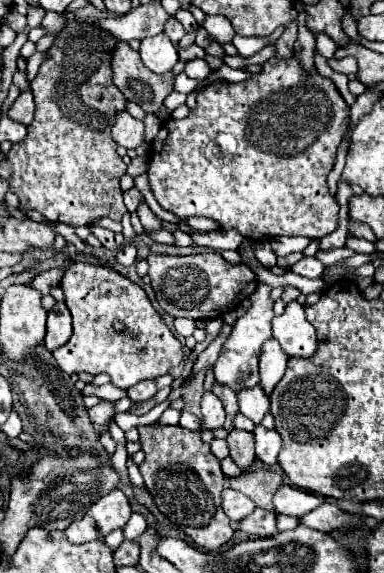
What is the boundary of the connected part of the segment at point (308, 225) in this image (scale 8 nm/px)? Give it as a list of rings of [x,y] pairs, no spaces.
[[[271,58],[263,64],[263,72],[257,74],[251,80],[245,80],[241,84],[209,84],[205,90],[197,94],[197,106],[189,112],[187,118],[183,120],[165,120],[159,134],[151,142],[151,158],[149,158],[149,186],[161,204],[161,208],[173,212],[179,218],[193,218],[193,216],[205,216],[221,224],[223,230],[235,228],[239,234],[243,234],[249,240],[269,240],[277,236],[307,236],[307,238],[323,238],[331,234],[337,228],[337,214],[339,214],[339,204],[335,196],[329,192],[327,186],[327,176],[333,170],[335,164],[335,150],[341,142],[341,136],[347,128],[349,120],[349,106],[337,92],[335,84],[329,78],[323,78],[321,74],[307,74],[297,58],[291,60],[281,60],[281,58]]]

